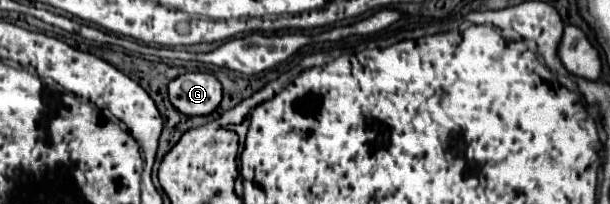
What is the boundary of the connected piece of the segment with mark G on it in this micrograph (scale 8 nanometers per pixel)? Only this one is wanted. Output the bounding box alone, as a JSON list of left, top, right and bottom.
[169,73,221,115]

